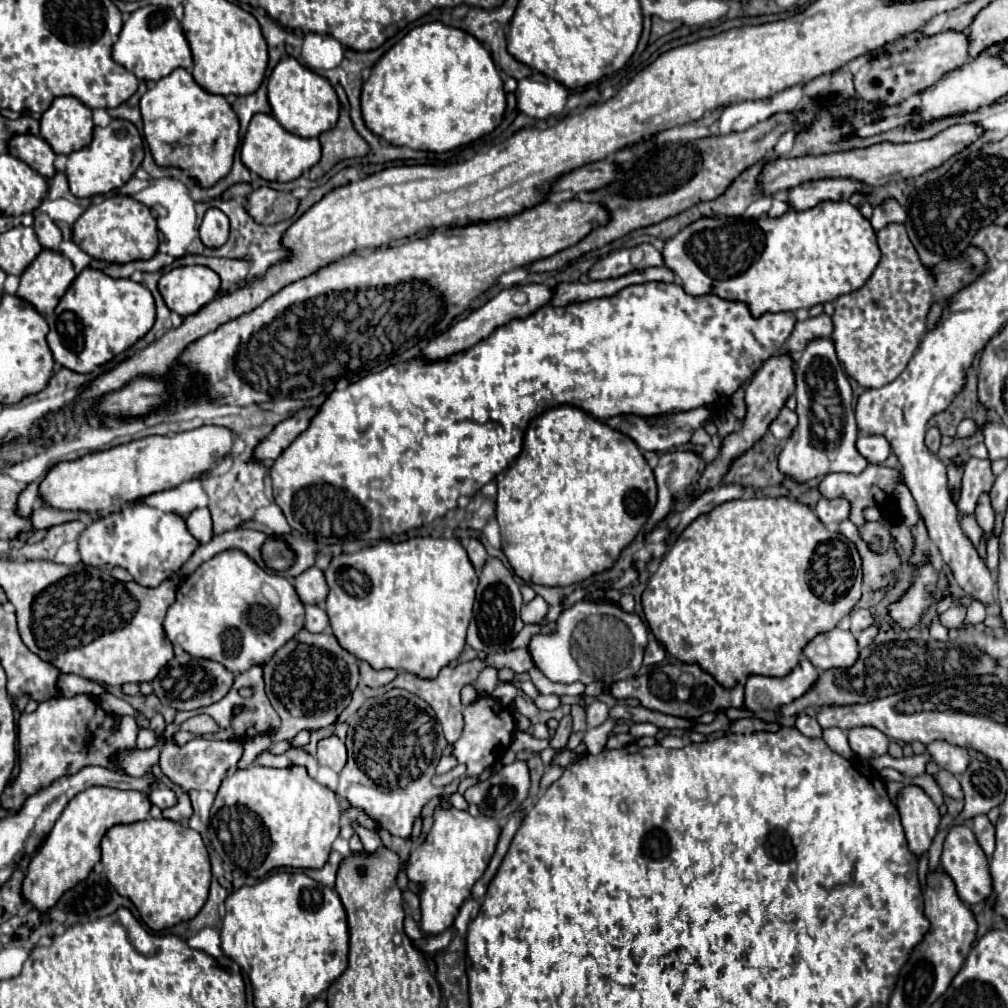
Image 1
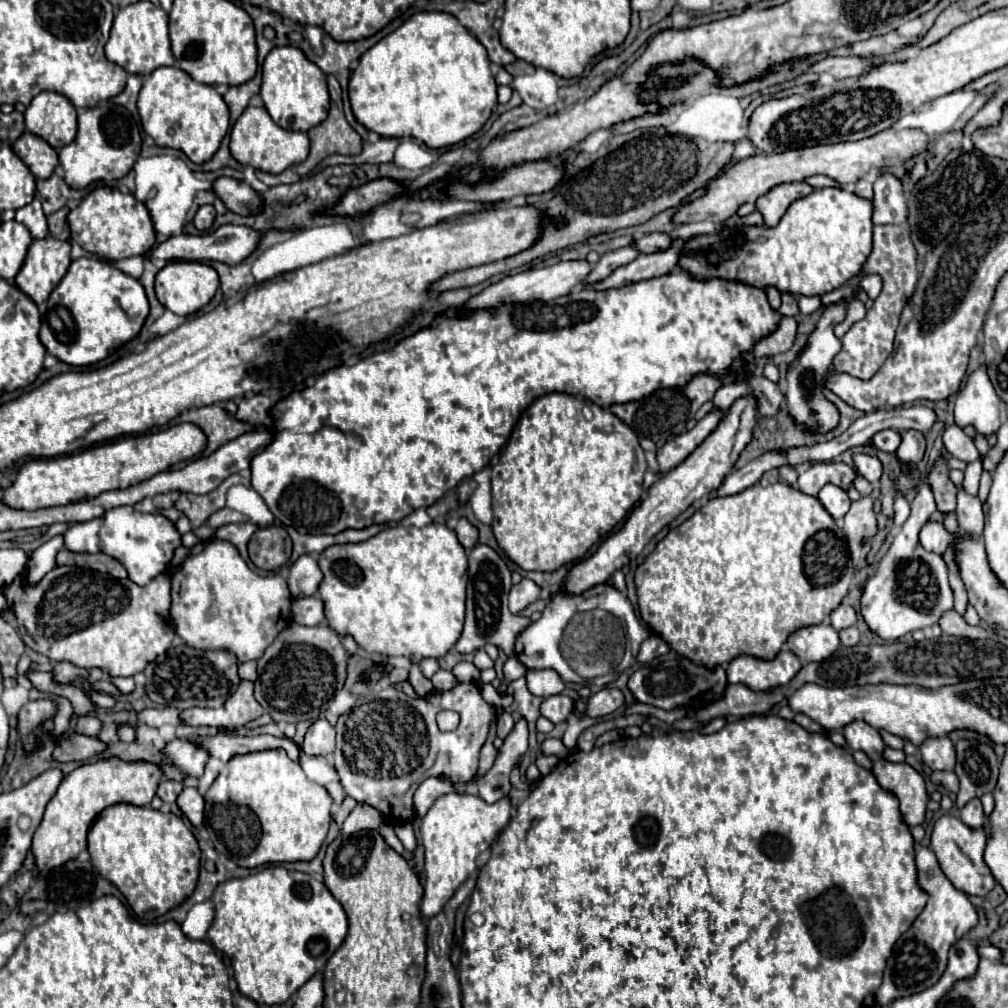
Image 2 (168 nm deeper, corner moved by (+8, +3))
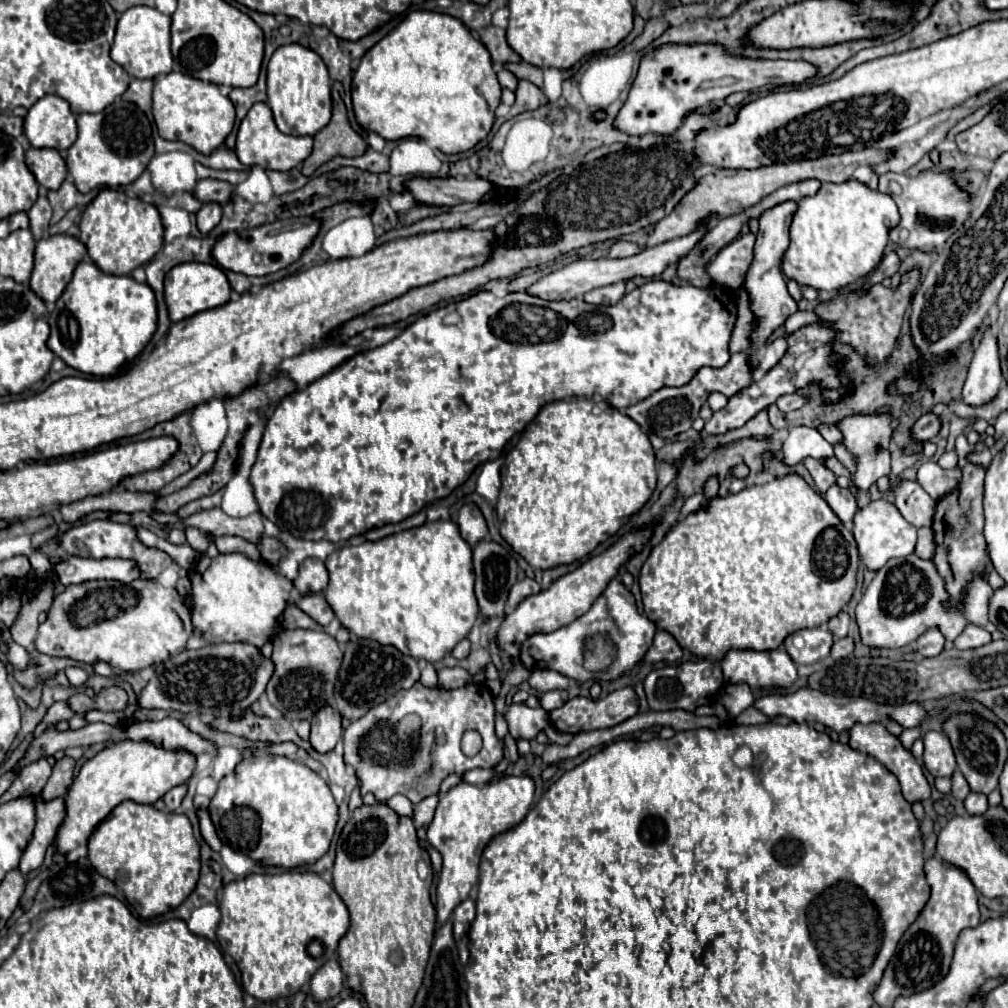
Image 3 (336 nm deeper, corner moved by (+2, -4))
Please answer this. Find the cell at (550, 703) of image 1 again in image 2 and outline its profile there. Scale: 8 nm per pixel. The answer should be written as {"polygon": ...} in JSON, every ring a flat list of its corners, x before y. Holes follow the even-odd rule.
{"polygon":[[528,670,526,680,528,680,530,692,540,698,556,696,564,690,564,682,554,670]]}

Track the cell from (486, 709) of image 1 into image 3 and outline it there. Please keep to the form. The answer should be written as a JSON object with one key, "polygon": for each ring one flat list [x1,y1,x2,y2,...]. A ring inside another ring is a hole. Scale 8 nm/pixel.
{"polygon":[[414,683,412,689,398,691,386,703,372,707,344,731,344,761,356,769,362,795,370,791,380,801,402,793,412,803,418,803,438,793,440,783,450,773,464,773,476,767,492,769,502,757,504,741,494,733,494,697,480,683,466,683,448,691],[466,729,478,731,484,739,480,753,474,757,466,757,460,751,460,739]]}

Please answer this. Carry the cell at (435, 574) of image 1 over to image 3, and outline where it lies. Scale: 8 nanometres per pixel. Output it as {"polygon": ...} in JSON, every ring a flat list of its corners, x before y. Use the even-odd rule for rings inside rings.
{"polygon":[[426,521,420,527,382,537,378,541,344,545,328,555,326,569,330,573,330,583,324,591,324,597,342,625,356,637,392,645,414,659,426,659,430,663,440,661,470,633,478,617,472,579,472,549,462,539,458,525,452,521]]}

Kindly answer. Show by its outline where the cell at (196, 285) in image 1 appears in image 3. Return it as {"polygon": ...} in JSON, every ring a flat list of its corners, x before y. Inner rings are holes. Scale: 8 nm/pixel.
{"polygon":[[180,263,166,273,164,285,166,285,168,313,170,313,170,319,174,323,182,321,186,317,192,317,200,311,214,309,214,307,220,307,220,305,228,303,230,293,232,293,224,271,216,265,212,265,212,263]]}

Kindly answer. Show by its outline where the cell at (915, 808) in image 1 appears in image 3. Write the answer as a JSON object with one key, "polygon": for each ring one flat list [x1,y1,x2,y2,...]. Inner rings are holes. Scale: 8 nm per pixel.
{"polygon":[[856,723,852,729,850,729,850,747,852,749,858,749,858,751,864,751,868,755,872,755,874,759,878,759,888,771,892,771,898,781,900,781,900,787,902,787,902,795,908,803,914,803,914,801,924,801,930,797,930,785,922,773,922,767,920,763,916,761,916,757,912,755,910,749,902,747,900,739,894,737,882,723,868,723,868,725,862,725,862,723]]}

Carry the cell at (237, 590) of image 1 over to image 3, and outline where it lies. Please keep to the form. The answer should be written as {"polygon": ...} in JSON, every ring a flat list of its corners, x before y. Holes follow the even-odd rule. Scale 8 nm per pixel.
{"polygon":[[230,553,216,559,204,557,190,575,192,579,192,623,210,643,244,641,258,649,276,635,278,621,292,599,294,585,268,567,248,559,242,553]]}

